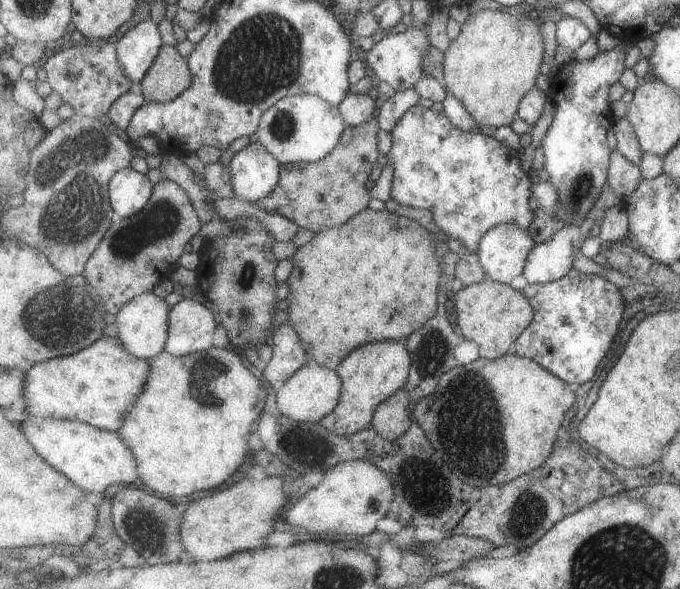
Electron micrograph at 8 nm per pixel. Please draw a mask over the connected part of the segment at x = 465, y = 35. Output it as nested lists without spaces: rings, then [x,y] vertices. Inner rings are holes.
[[[500,9],[465,15],[458,37],[445,53],[444,84],[479,127],[509,126],[517,118],[520,100],[533,88],[543,60],[543,37],[538,25],[538,20],[517,20],[511,11]]]

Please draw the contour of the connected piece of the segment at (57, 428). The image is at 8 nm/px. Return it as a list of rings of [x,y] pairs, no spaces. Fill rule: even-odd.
[[[31,415],[21,424],[21,427],[39,454],[50,465],[66,474],[77,486],[87,488],[89,492],[107,492],[107,488],[115,482],[129,480],[129,484],[131,484],[131,482],[138,482],[141,478],[133,452],[127,448],[123,437],[117,431],[105,432],[105,429],[78,420],[39,418],[35,415]],[[103,432],[109,436],[105,436]],[[103,450],[107,452],[105,458],[103,458]]]

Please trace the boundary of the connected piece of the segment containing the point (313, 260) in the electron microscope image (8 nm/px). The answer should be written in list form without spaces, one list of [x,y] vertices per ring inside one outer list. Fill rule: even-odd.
[[[367,208],[340,227],[320,230],[308,243],[301,245],[293,256],[293,269],[286,281],[289,286],[289,295],[287,296],[289,308],[287,308],[287,312],[289,314],[288,322],[300,334],[312,361],[328,369],[337,370],[338,366],[353,351],[360,347],[384,340],[403,340],[403,336],[409,337],[422,329],[437,314],[437,290],[439,290],[439,284],[441,284],[441,275],[447,269],[442,263],[442,258],[437,256],[437,246],[435,246],[435,243],[438,237],[439,234],[429,232],[417,220],[393,214],[386,209],[376,211]]]

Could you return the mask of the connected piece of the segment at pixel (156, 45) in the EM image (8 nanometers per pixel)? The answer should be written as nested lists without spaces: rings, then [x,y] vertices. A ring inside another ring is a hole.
[[[151,17],[137,23],[124,33],[116,45],[123,70],[133,82],[142,82],[163,46],[159,23]]]

